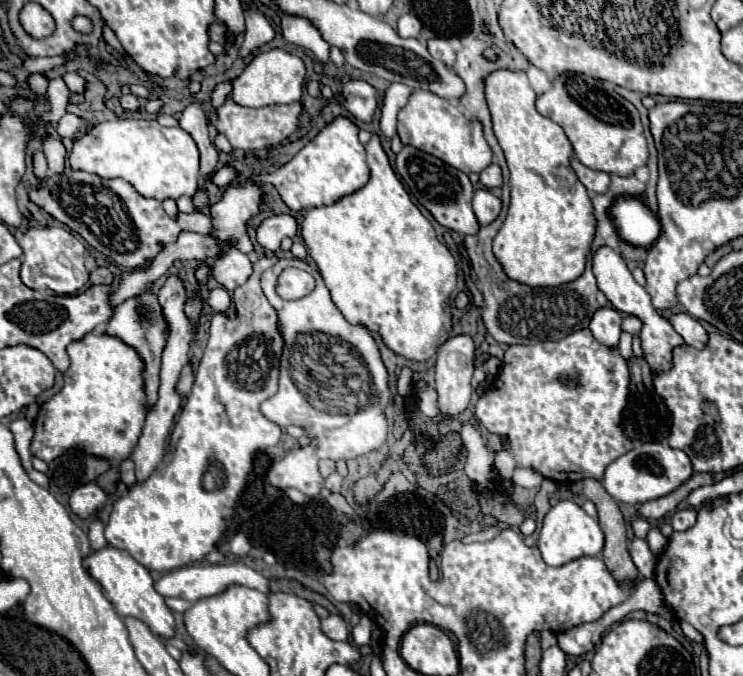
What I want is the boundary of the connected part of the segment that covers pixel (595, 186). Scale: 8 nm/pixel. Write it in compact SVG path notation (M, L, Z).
M572 158L572 168L578 176L578 180L586 186L588 192L596 192L596 194L606 194L610 188L610 176L606 172L596 172L586 168L578 158Z

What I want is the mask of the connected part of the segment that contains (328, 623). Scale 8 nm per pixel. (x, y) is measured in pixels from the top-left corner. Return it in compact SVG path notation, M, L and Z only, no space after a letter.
M330 614L328 618L322 620L322 630L332 640L342 640L342 642L350 640L350 632L346 628L346 622L336 614Z

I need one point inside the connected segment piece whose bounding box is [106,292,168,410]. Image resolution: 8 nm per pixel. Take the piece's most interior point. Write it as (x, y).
(139, 322)

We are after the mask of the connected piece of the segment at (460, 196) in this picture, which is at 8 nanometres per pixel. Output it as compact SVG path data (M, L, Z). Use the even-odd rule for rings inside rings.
M404 146L402 152L396 156L396 170L402 176L404 184L408 188L412 188L412 194L418 198L418 202L446 228L458 232L458 234L476 234L480 224L472 212L472 194L474 188L468 180L468 176L452 166L448 166L446 162L442 162L440 158L422 152L414 146Z

